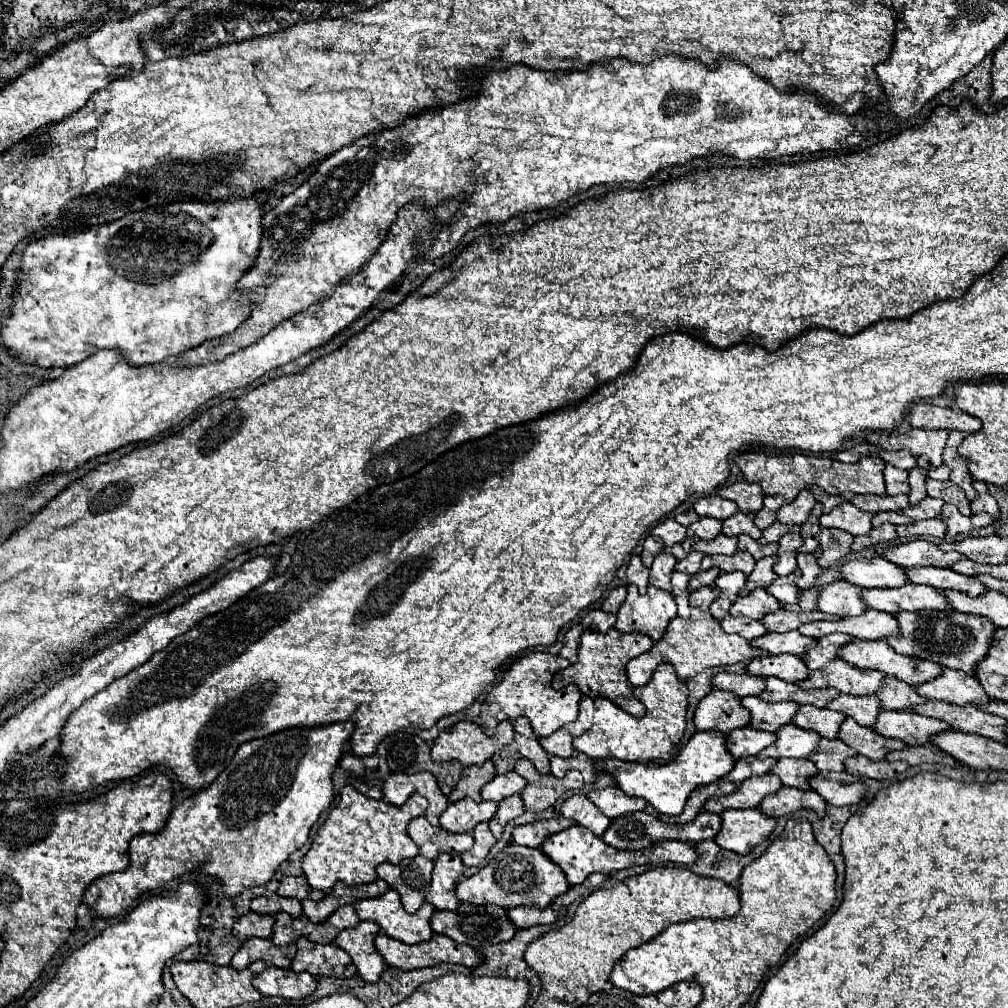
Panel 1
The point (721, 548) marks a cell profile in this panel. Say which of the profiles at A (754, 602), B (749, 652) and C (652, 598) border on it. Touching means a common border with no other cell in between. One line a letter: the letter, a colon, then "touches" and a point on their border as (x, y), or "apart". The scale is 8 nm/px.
A: apart
B: apart
C: apart

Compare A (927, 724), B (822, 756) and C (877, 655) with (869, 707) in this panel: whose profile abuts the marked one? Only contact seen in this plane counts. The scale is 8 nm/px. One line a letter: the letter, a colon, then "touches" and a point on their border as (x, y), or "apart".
A: touches (876, 718)
B: apart
C: apart

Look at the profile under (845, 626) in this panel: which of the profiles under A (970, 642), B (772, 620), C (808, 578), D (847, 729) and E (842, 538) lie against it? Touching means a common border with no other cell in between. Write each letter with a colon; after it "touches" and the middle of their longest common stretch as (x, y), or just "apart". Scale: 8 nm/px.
A: touches (897, 627)
B: touches (818, 620)
C: apart
D: apart
E: apart

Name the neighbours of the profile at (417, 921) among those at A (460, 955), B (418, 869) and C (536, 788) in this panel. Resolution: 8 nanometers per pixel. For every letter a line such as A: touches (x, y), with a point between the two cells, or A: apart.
A: touches (405, 942)
B: touches (402, 903)
C: apart

